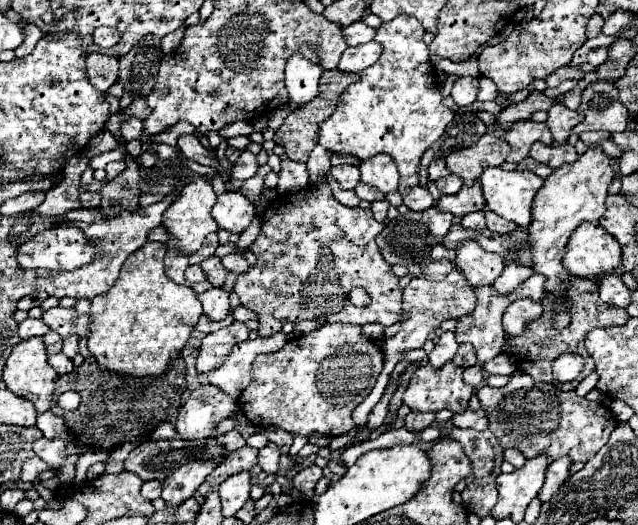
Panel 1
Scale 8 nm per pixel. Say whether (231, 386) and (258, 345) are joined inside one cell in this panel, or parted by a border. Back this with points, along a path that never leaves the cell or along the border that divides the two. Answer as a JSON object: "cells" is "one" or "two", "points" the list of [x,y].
{"cells":"one","points":[[236,379]]}

